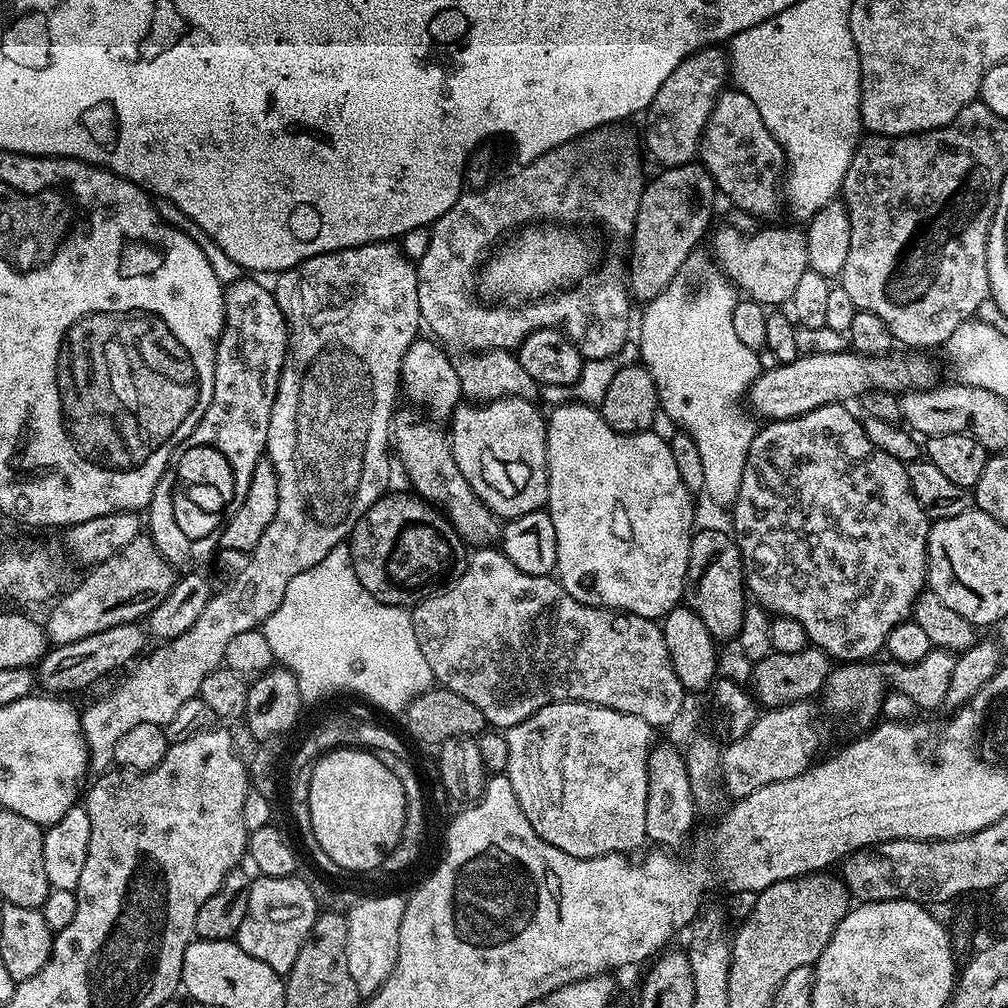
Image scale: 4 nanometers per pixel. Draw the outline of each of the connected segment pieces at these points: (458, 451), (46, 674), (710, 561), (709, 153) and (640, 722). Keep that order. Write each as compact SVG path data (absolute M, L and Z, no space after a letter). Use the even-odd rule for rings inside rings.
M507 396L506 398L498 398L497 400L489 400L487 402L461 402L456 405L452 411L450 423L452 423L452 432L450 428L450 443L452 453L454 454L454 462L458 462L458 470L462 470L462 478L466 478L466 482L470 482L470 486L474 490L474 494L478 494L478 498L484 505L491 510L493 517L511 518L513 516L521 516L522 514L530 514L531 512L541 511L548 502L548 425L546 423L545 413L536 409L537 405L530 400L523 400L517 396Z
M133 622L110 626L110 630L90 634L78 642L49 647L35 669L34 675L39 687L45 693L68 694L64 692L78 692L82 688L90 687L95 680L102 679L110 672L118 671L123 664L130 663L132 659L135 661L141 655L139 652L143 650L147 640L150 640L150 636L143 623Z
M704 528L693 535L690 542L688 582L684 585L687 607L694 609L698 618L706 622L706 630L710 630L717 642L731 641L740 633L742 614L746 607L744 559L740 556L740 548L735 539L725 532L720 528Z
M725 90L714 102L700 138L699 163L712 175L716 191L736 208L752 216L772 216L782 204L782 177L786 172L784 151L766 130L758 106L739 90Z
M563 700L557 704L542 706L542 710L530 714L530 718L526 718L526 722L518 722L518 726L507 729L510 762L506 775L510 786L514 786L514 794L518 794L518 802L522 806L526 818L530 818L530 826L534 826L534 830L543 840L550 842L550 846L558 846L558 850L562 850L574 858L598 858L611 852L632 854L635 853L632 852L635 848L643 849L645 847L643 844L646 844L648 840L646 798L648 797L648 755L651 754L654 747L652 732L654 732L653 725L634 714L599 708L596 704L581 704L578 700Z

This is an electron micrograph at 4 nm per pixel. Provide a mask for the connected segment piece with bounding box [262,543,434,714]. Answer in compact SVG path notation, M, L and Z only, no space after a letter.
M347 543L334 546L334 550L330 550L330 554L326 554L326 558L322 558L322 562L318 562L318 566L310 566L310 570L302 570L302 574L298 574L292 579L290 586L286 586L286 594L282 594L282 606L278 606L278 610L274 610L274 614L270 614L270 618L264 620L262 631L266 642L270 642L273 661L277 665L289 668L294 674L294 678L298 682L301 701L304 702L316 700L319 696L326 695L327 692L357 692L358 695L365 696L370 703L377 704L382 711L400 714L408 707L408 703L413 698L428 691L434 684L430 662L426 662L426 654L422 654L422 650L418 646L418 638L414 634L411 611L398 604L378 602L369 594L366 586L362 586L358 582L358 574L352 565L352 554Z

